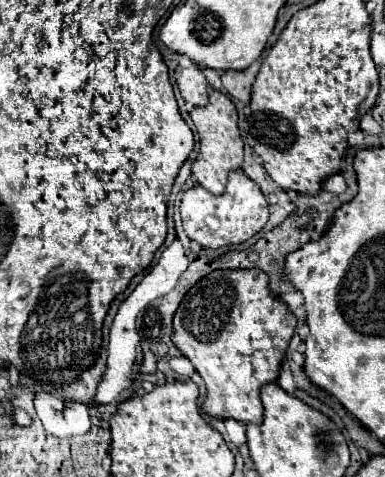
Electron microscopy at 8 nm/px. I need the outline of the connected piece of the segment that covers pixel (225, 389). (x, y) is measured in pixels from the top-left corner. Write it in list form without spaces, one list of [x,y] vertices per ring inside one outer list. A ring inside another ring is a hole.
[[[258,269],[246,271],[214,271],[198,281],[182,299],[174,315],[172,343],[188,357],[204,379],[208,395],[202,409],[216,419],[234,419],[240,423],[262,423],[260,389],[274,383],[280,373],[288,343],[296,329],[296,317],[268,293],[268,275]]]

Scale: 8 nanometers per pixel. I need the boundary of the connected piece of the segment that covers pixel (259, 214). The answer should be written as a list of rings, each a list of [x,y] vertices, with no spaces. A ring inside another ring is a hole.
[[[232,171],[228,175],[228,185],[222,195],[214,195],[200,185],[188,189],[182,195],[180,213],[182,213],[182,225],[186,235],[204,249],[220,249],[220,247],[248,241],[266,225],[270,215],[264,193],[242,171]]]

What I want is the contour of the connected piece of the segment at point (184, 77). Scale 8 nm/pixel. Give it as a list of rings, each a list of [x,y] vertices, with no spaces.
[[[180,67],[176,69],[174,77],[182,97],[190,107],[208,103],[208,81],[198,67]]]

